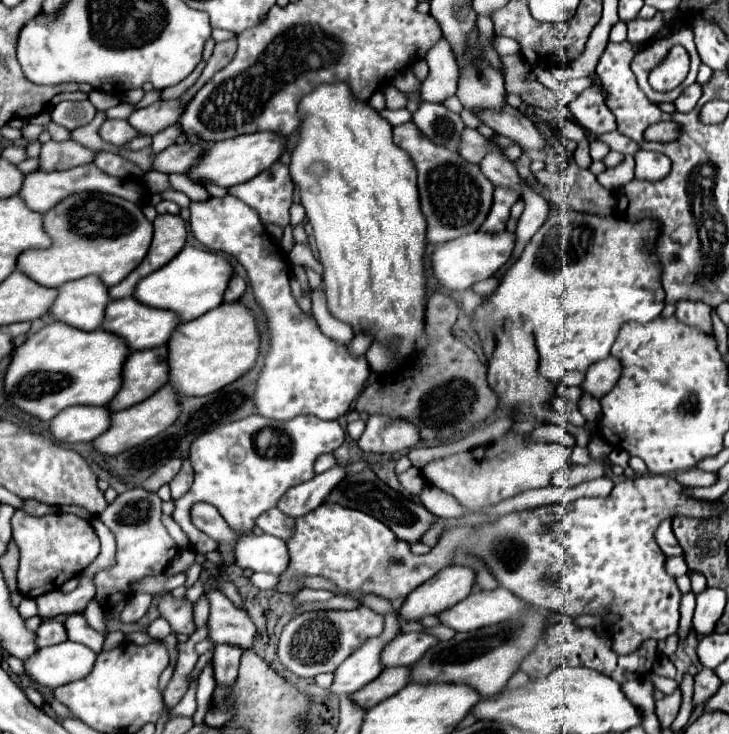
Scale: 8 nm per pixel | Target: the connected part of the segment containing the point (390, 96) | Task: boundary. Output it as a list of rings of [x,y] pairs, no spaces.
[[[395,86],[383,88],[383,94],[385,94],[385,100],[387,100],[387,108],[391,108],[391,110],[395,110],[395,108],[405,108],[407,98],[405,98],[405,94],[399,92]]]

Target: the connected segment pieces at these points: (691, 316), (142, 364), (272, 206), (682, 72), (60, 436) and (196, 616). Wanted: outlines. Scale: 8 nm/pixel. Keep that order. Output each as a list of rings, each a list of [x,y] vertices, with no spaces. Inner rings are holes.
[[[679,300],[675,304],[675,316],[689,326],[711,330],[711,306],[695,302],[695,300]]]
[[[167,346],[131,352],[123,368],[123,388],[109,404],[111,412],[131,408],[141,400],[153,396],[169,382]]]
[[[277,162],[271,170],[261,172],[245,184],[231,186],[227,192],[255,208],[265,224],[279,224],[283,228],[290,224],[294,184],[285,164]]]
[[[675,45],[671,48],[669,56],[665,62],[655,68],[649,76],[649,83],[656,91],[673,90],[679,86],[689,72],[689,54],[681,45]]]
[[[69,406],[51,420],[51,434],[61,442],[91,442],[111,424],[107,406]]]
[[[201,596],[201,598],[199,598],[199,602],[195,604],[195,610],[193,610],[193,620],[195,620],[195,626],[197,626],[197,628],[205,626],[207,616],[209,616],[209,604],[207,604],[207,598],[205,598],[205,596]]]

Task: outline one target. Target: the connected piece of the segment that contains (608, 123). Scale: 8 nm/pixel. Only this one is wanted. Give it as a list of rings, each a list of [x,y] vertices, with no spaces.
[[[591,78],[591,86],[583,90],[571,104],[571,114],[579,126],[593,134],[605,134],[615,130],[615,116],[607,112],[603,98],[599,94],[597,82]]]

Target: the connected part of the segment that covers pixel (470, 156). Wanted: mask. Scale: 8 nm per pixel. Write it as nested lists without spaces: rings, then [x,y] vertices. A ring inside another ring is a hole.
[[[465,128],[465,132],[461,134],[461,142],[459,142],[459,154],[471,164],[479,164],[481,158],[487,154],[487,150],[489,150],[487,138],[483,138],[473,128]]]

